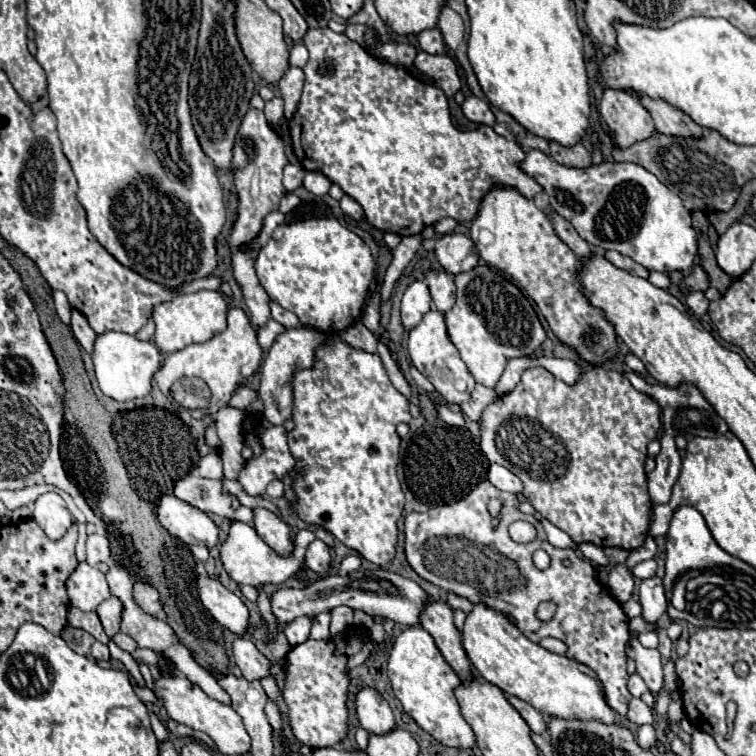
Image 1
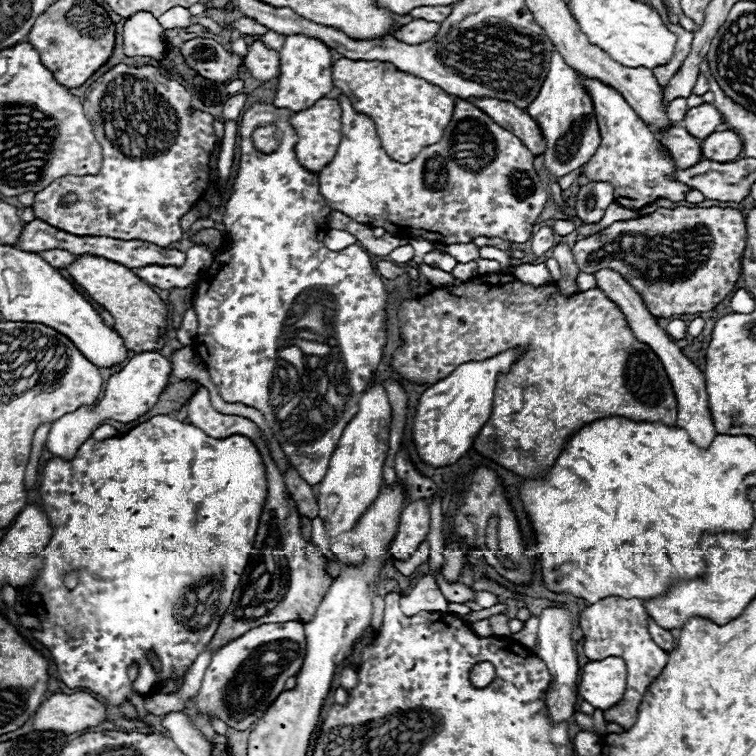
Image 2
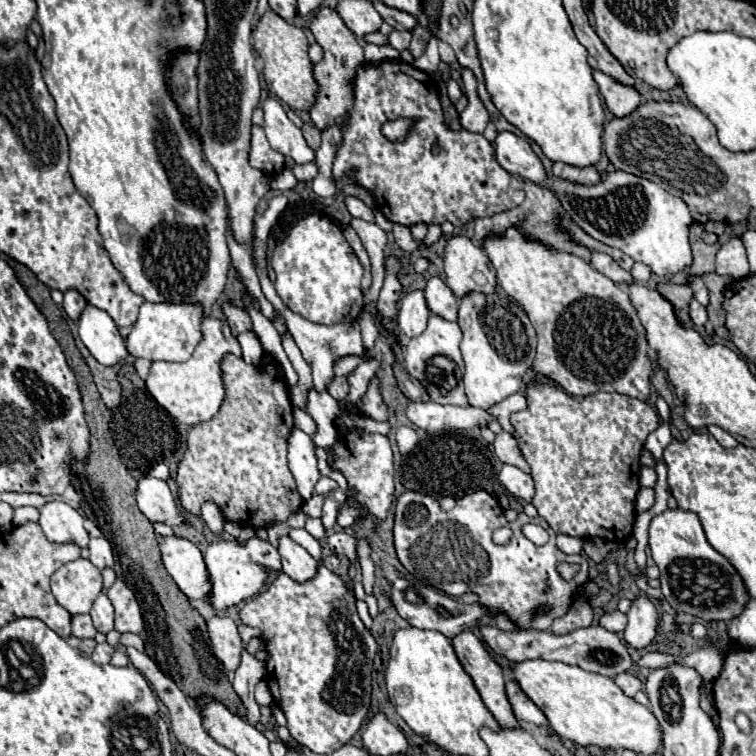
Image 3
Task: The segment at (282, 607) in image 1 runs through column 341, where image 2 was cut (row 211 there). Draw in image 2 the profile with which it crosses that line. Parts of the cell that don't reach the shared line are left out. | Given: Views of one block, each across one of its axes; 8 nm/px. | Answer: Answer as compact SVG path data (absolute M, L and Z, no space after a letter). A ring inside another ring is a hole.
M588 182L580 188L576 196L576 216L586 222L594 224L602 220L606 208L614 202L614 188L608 182Z

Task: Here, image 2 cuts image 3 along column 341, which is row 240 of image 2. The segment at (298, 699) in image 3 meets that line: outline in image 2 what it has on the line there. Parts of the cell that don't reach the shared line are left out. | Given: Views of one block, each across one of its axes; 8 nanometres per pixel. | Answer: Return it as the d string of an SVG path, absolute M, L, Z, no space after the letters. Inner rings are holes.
M696 206L696 208L658 208L652 214L610 224L606 230L580 238L574 246L574 258L580 270L594 274L600 268L620 272L646 300L650 312L658 318L672 318L674 314L710 312L736 286L742 272L742 258L746 250L746 218L736 208Z

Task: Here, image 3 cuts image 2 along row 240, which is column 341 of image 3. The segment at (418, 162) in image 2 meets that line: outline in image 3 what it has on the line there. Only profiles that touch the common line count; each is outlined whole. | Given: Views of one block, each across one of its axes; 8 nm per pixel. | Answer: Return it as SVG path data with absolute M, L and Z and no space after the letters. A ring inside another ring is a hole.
M358 432L360 438L354 440L354 444L342 444L342 440L338 442L338 448L334 448L334 452L338 452L338 464L334 464L334 468L342 468L342 474L346 476L348 484L352 488L358 490L356 500L346 500L340 514L338 514L338 524L340 526L350 526L358 516L364 514L374 514L376 520L384 520L386 512L394 500L394 460L392 460L392 448L386 436L380 434L366 434L366 432ZM350 454L350 458L348 458ZM362 504L364 510L356 510L354 506Z

